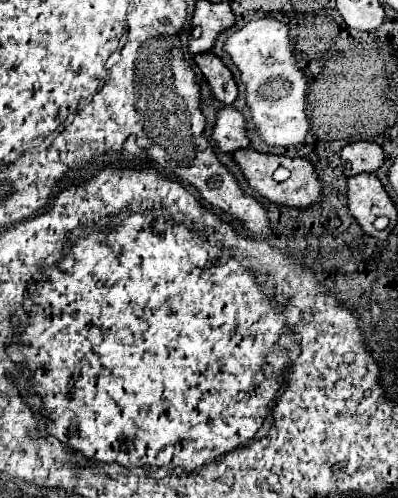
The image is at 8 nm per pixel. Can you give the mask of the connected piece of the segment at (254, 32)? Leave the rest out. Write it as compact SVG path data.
M271 17L249 21L225 41L225 53L241 71L245 101L259 137L267 145L299 145L309 131L309 121L305 117L307 79L293 55L289 25Z

